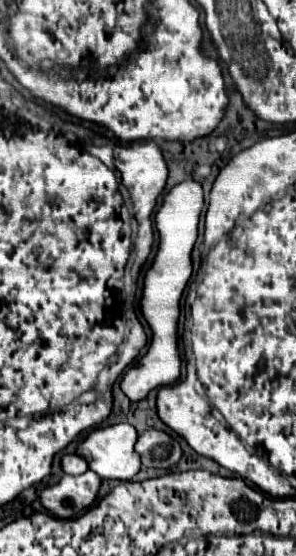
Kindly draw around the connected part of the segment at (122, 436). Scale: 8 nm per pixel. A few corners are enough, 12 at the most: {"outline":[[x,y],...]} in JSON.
{"outline":[[130,424],[92,430],[76,448],[106,480],[140,470]]}

